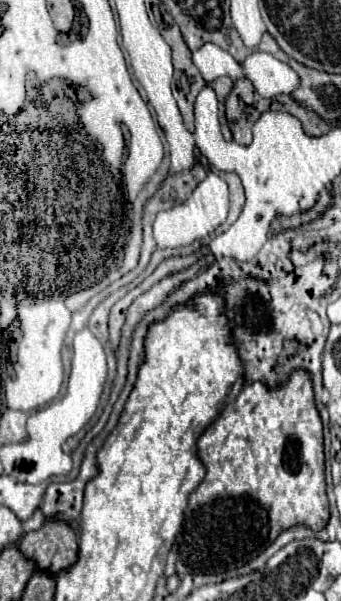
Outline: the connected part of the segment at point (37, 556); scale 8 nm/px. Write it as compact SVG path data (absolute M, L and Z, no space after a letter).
M45 520L39 530L25 532L19 540L21 552L51 574L69 568L77 558L77 534L67 520Z

